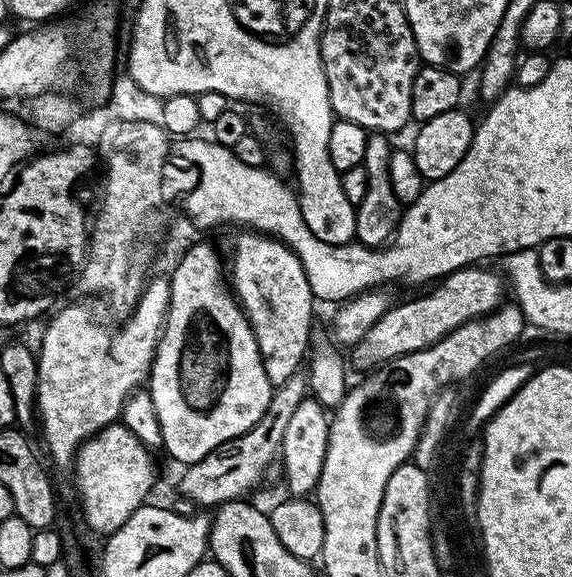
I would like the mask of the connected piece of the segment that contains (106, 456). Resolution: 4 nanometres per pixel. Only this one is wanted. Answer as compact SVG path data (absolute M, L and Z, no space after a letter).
M122 422L103 428L81 444L72 470L82 514L90 529L101 536L112 535L147 501L156 478L151 456L151 451Z

